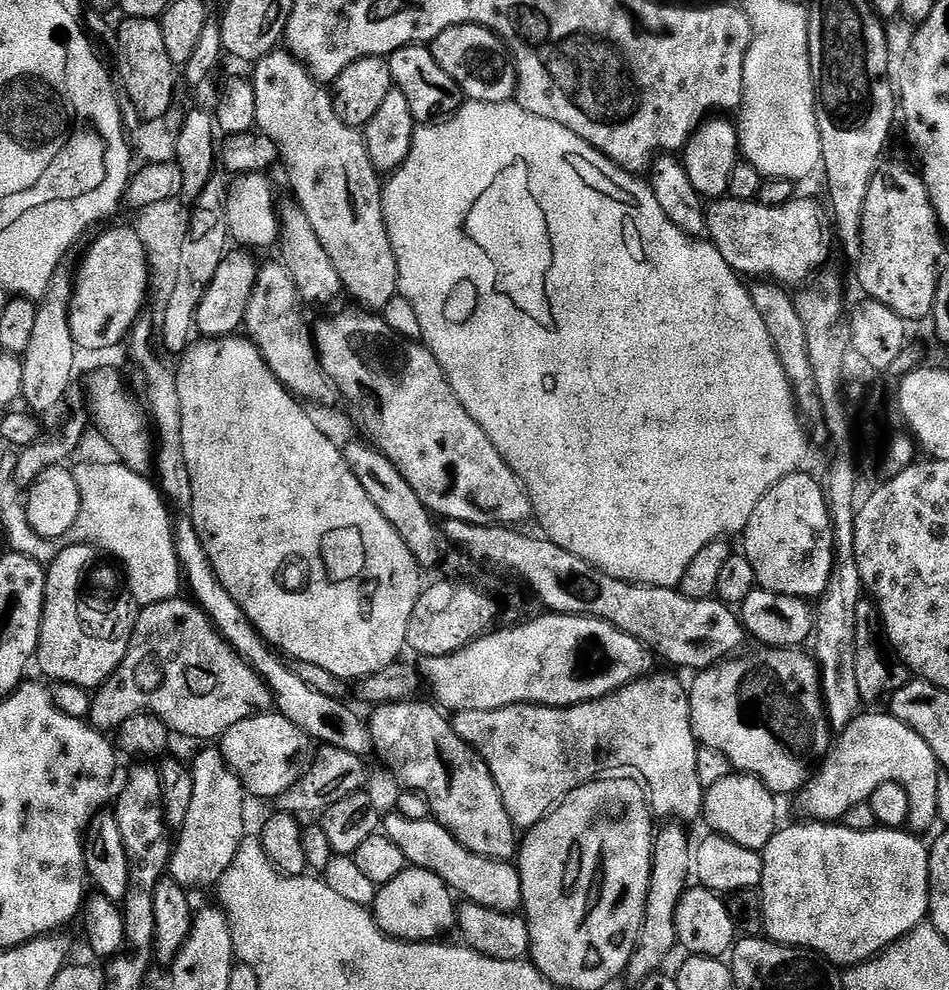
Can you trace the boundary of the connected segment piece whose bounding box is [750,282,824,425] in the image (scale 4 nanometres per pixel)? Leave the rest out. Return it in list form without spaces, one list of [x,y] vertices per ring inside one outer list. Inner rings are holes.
[[[775,282],[753,284],[756,285],[751,285],[750,288],[752,301],[758,309],[758,314],[762,314],[762,322],[766,322],[766,334],[770,334],[770,342],[774,342],[778,360],[782,362],[792,382],[792,392],[796,395],[796,403],[803,419],[809,425],[819,425],[824,419],[824,411],[818,398],[818,386],[814,382],[814,370],[810,370],[810,350],[806,350],[806,326],[802,326],[802,318],[798,318],[793,293],[785,285]]]

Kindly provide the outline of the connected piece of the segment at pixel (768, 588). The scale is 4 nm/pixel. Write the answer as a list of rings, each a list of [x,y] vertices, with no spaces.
[[[801,470],[782,478],[782,482],[778,482],[778,486],[774,486],[770,490],[770,494],[766,494],[766,498],[762,498],[762,502],[758,502],[758,506],[754,510],[754,514],[750,514],[750,522],[742,533],[742,541],[744,540],[744,548],[742,554],[750,562],[750,566],[754,566],[754,574],[756,575],[756,583],[765,592],[777,592],[780,596],[799,596],[801,598],[819,598],[824,595],[828,589],[830,582],[830,574],[832,573],[832,561],[834,559],[834,533],[832,530],[832,515],[828,509],[828,497],[826,488],[823,483],[820,484],[812,476],[807,476],[807,471]]]

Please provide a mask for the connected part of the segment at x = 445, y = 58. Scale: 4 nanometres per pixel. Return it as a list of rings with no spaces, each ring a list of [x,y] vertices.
[[[463,24],[462,26],[450,26],[438,34],[436,40],[431,41],[432,56],[436,59],[436,65],[464,91],[468,100],[481,100],[482,102],[494,102],[495,104],[507,104],[516,94],[516,64],[512,61],[512,54],[508,51],[508,45],[500,39],[496,33],[477,24]]]

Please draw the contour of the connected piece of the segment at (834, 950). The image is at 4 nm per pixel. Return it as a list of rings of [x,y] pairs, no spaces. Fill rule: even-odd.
[[[804,822],[806,824],[792,824],[789,828],[781,827],[770,838],[770,842],[763,850],[764,865],[762,866],[762,882],[759,886],[762,898],[762,910],[766,910],[766,926],[764,927],[767,939],[775,944],[786,944],[790,948],[806,948],[809,952],[815,952],[823,956],[825,960],[832,961],[837,966],[851,966],[862,964],[880,955],[885,948],[919,928],[929,919],[928,895],[930,894],[930,862],[928,854],[929,845],[919,835],[899,828],[877,827],[869,832],[859,832],[845,828],[843,823],[819,823]]]

